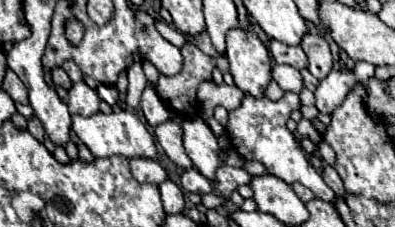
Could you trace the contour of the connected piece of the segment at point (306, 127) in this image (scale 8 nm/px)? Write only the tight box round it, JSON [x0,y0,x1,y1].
[294,119,322,144]

